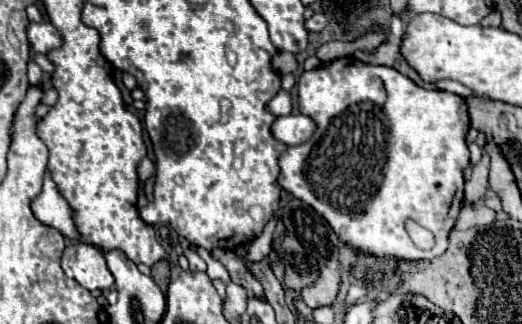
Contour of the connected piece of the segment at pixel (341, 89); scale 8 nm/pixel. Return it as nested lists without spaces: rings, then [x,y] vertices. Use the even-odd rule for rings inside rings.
[[[345,56],[345,58],[337,58],[333,62],[323,62],[319,68],[311,70],[311,72],[303,72],[299,82],[297,82],[297,100],[299,100],[299,112],[307,114],[309,118],[313,118],[313,122],[317,124],[313,136],[299,146],[291,146],[287,148],[281,156],[279,156],[279,186],[283,190],[287,190],[289,194],[293,194],[295,198],[303,200],[305,204],[309,204],[315,212],[319,212],[327,224],[333,228],[333,232],[339,236],[339,240],[343,244],[347,244],[349,248],[357,250],[359,254],[367,254],[367,256],[377,256],[377,258],[397,258],[397,260],[407,260],[407,262],[415,262],[415,260],[433,260],[437,256],[441,256],[447,246],[449,246],[449,232],[455,226],[457,214],[461,210],[463,204],[463,170],[469,166],[469,150],[465,144],[465,136],[469,130],[469,116],[467,116],[467,104],[461,96],[451,94],[451,92],[443,92],[443,90],[425,90],[419,88],[413,80],[409,80],[407,76],[399,74],[393,68],[387,66],[371,66],[371,64],[363,64],[361,60],[353,58],[353,56]],[[377,78],[383,82],[385,88],[385,102],[377,100]],[[407,220],[415,220],[419,226],[431,230],[437,238],[437,244],[433,250],[425,252],[425,250],[417,250],[417,246],[411,242],[407,230],[405,230],[405,222]]]

